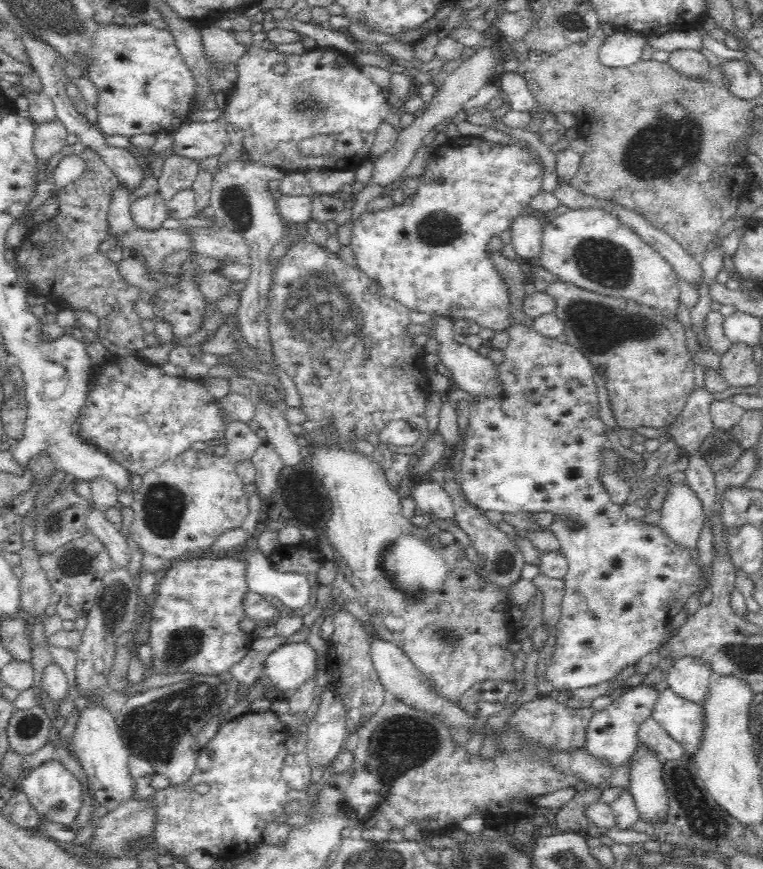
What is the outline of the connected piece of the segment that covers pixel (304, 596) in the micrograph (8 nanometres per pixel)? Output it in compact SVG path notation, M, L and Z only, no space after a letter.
M242 546L243 554L249 559L246 581L251 592L262 596L276 596L288 612L305 607L310 598L308 577L296 572L280 573L274 570L271 560L259 550Z

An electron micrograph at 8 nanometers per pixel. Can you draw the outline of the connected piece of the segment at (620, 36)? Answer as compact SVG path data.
M633 31L613 32L607 42L600 46L601 64L609 69L629 70L634 62L641 61L642 51L648 39Z

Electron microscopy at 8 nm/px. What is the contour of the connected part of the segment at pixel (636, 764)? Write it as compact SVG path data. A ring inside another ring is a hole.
M638 748L630 764L628 789L636 798L640 820L652 824L667 807L665 786L661 777L662 762L650 748Z

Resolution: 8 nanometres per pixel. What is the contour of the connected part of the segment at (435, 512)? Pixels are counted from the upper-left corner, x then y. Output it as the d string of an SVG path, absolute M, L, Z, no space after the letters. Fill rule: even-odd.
M424 482L415 490L412 490L410 496L415 507L420 509L425 515L432 515L443 520L454 520L456 514L454 502L445 488L434 482Z

